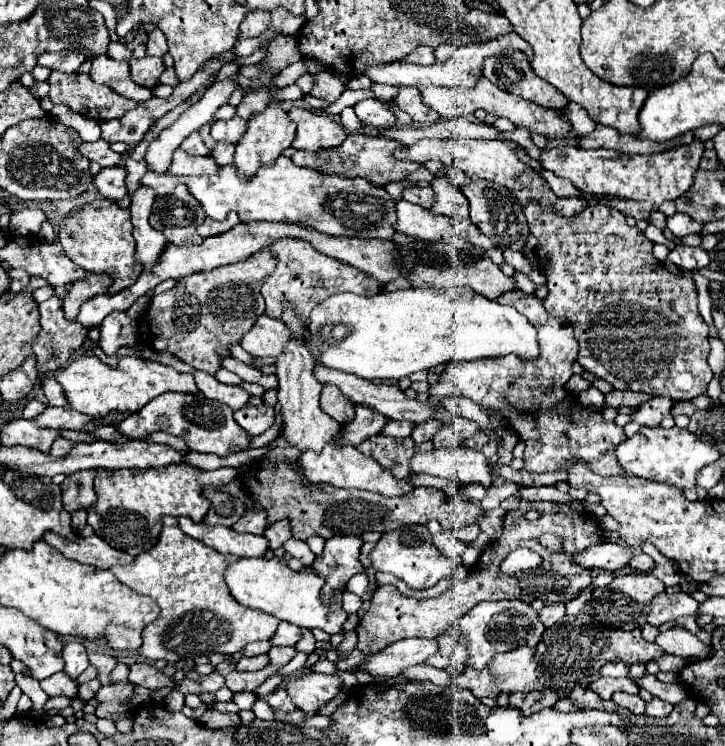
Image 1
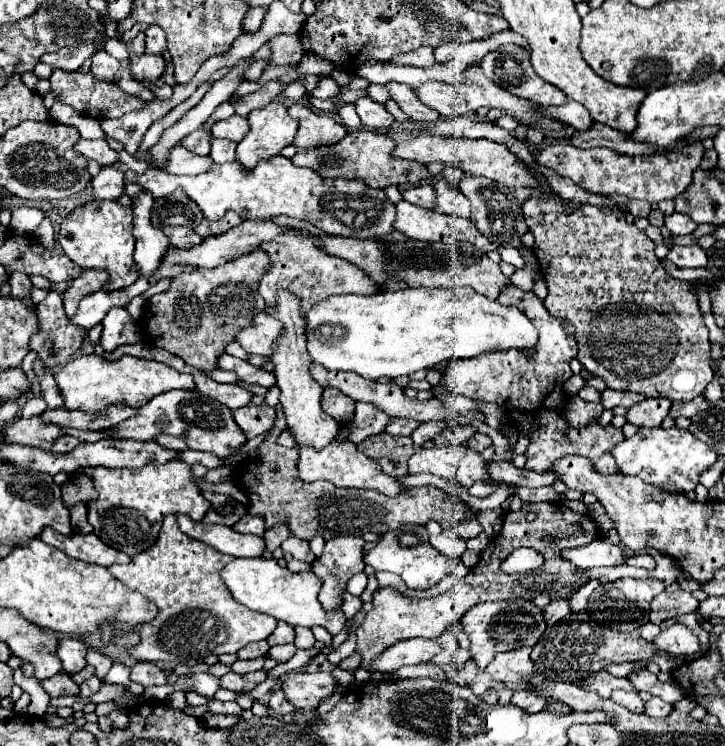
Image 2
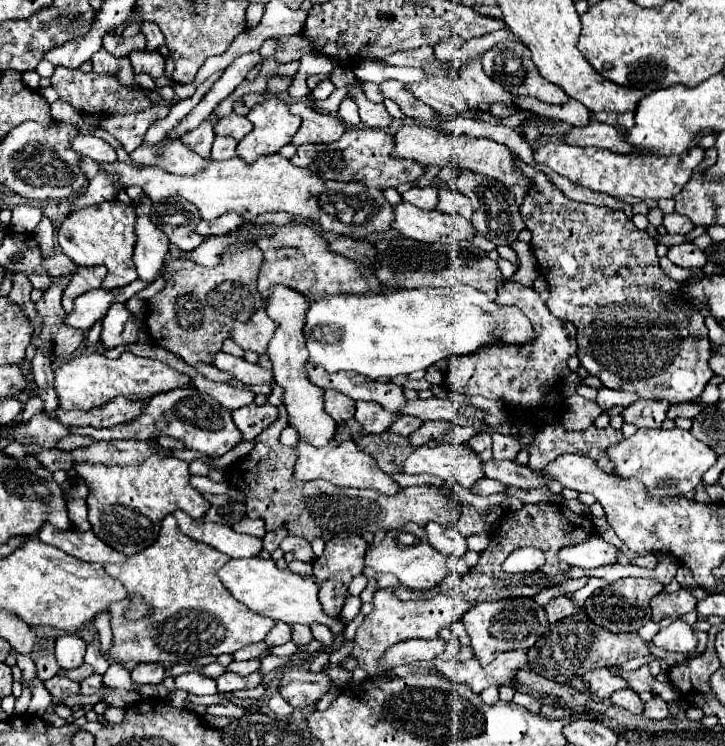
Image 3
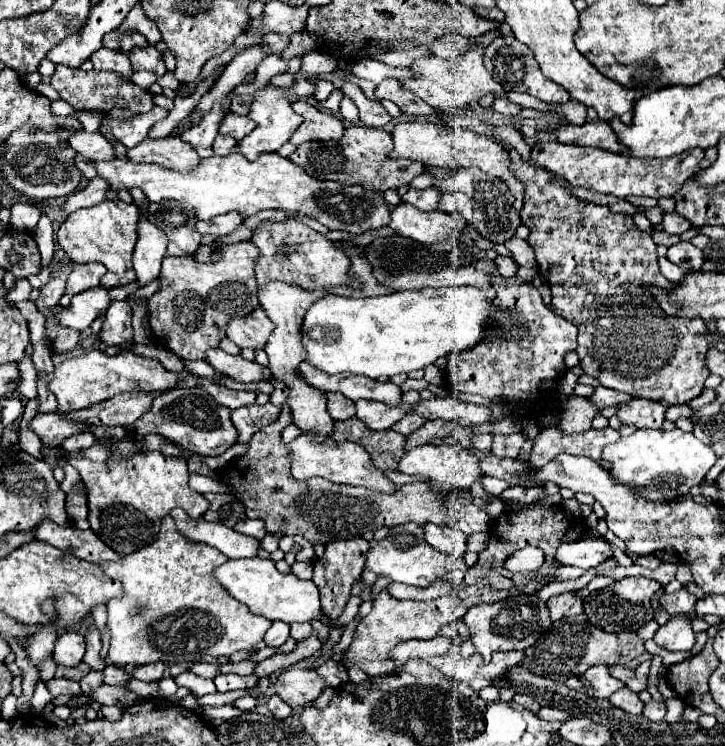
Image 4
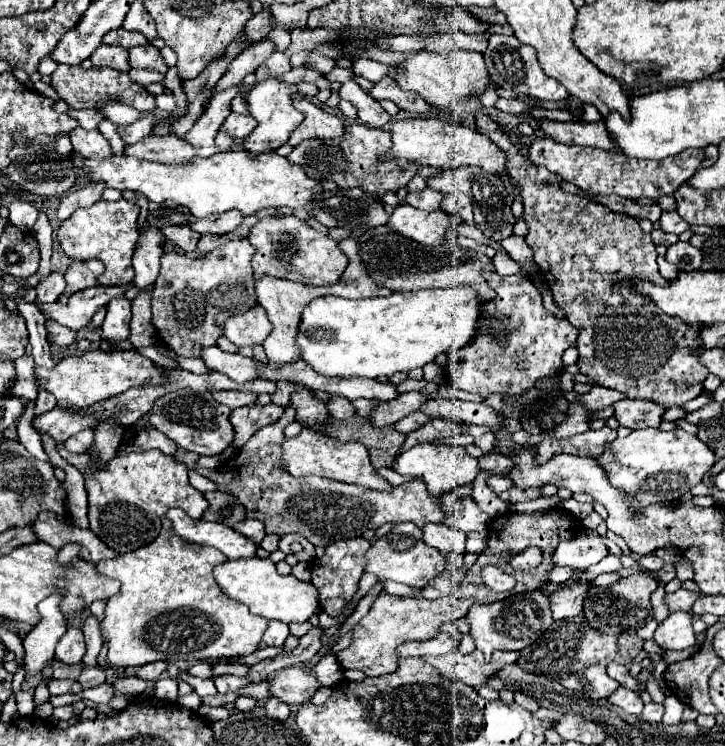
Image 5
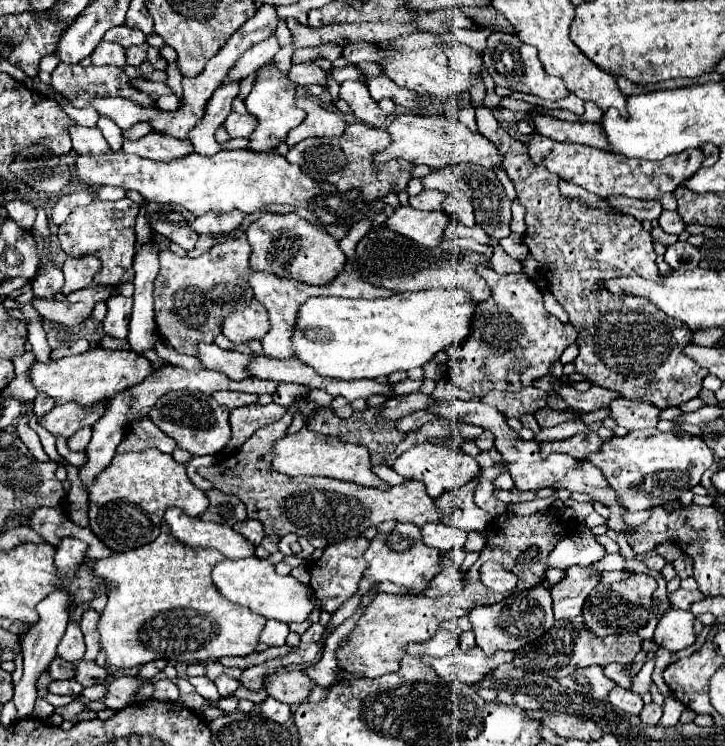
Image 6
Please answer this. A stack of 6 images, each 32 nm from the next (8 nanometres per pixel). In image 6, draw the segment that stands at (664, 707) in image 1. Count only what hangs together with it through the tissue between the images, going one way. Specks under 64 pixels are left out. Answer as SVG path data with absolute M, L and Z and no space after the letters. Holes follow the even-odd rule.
M654 702L646 704L640 712L640 720L644 720L644 724L648 724L648 726L656 726L660 722L660 718L662 718L662 706L658 706Z

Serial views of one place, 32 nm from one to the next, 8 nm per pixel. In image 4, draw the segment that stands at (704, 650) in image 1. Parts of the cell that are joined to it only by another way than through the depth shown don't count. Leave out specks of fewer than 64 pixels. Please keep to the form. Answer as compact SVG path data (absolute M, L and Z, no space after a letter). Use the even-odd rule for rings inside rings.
M686 614L672 616L654 634L654 642L664 650L692 650L696 644L690 618Z

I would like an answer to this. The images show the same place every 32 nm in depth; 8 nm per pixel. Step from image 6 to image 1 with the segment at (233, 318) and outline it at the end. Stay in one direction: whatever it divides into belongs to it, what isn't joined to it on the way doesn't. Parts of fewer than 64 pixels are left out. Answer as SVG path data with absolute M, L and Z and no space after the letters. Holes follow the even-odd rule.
M266 314L258 316L254 326L240 338L240 346L252 356L278 356L282 352L284 340L288 340L290 332L284 322L270 318Z

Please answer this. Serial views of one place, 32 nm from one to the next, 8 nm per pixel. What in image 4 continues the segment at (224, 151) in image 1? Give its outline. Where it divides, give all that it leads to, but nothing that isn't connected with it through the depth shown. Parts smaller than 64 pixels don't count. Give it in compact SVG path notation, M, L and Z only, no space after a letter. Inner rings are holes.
M218 134L213 144L214 155L228 156L228 154L233 152L233 148L236 145L237 141L231 136Z

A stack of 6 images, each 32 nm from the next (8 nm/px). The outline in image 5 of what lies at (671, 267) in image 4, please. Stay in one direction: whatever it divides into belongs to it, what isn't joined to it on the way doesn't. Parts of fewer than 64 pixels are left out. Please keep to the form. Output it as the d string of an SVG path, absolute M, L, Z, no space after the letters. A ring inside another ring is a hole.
M658 256L657 258L657 264L659 266L659 272L660 274L667 280L671 280L676 278L678 275L678 268L674 266L673 264L670 264L664 256Z

